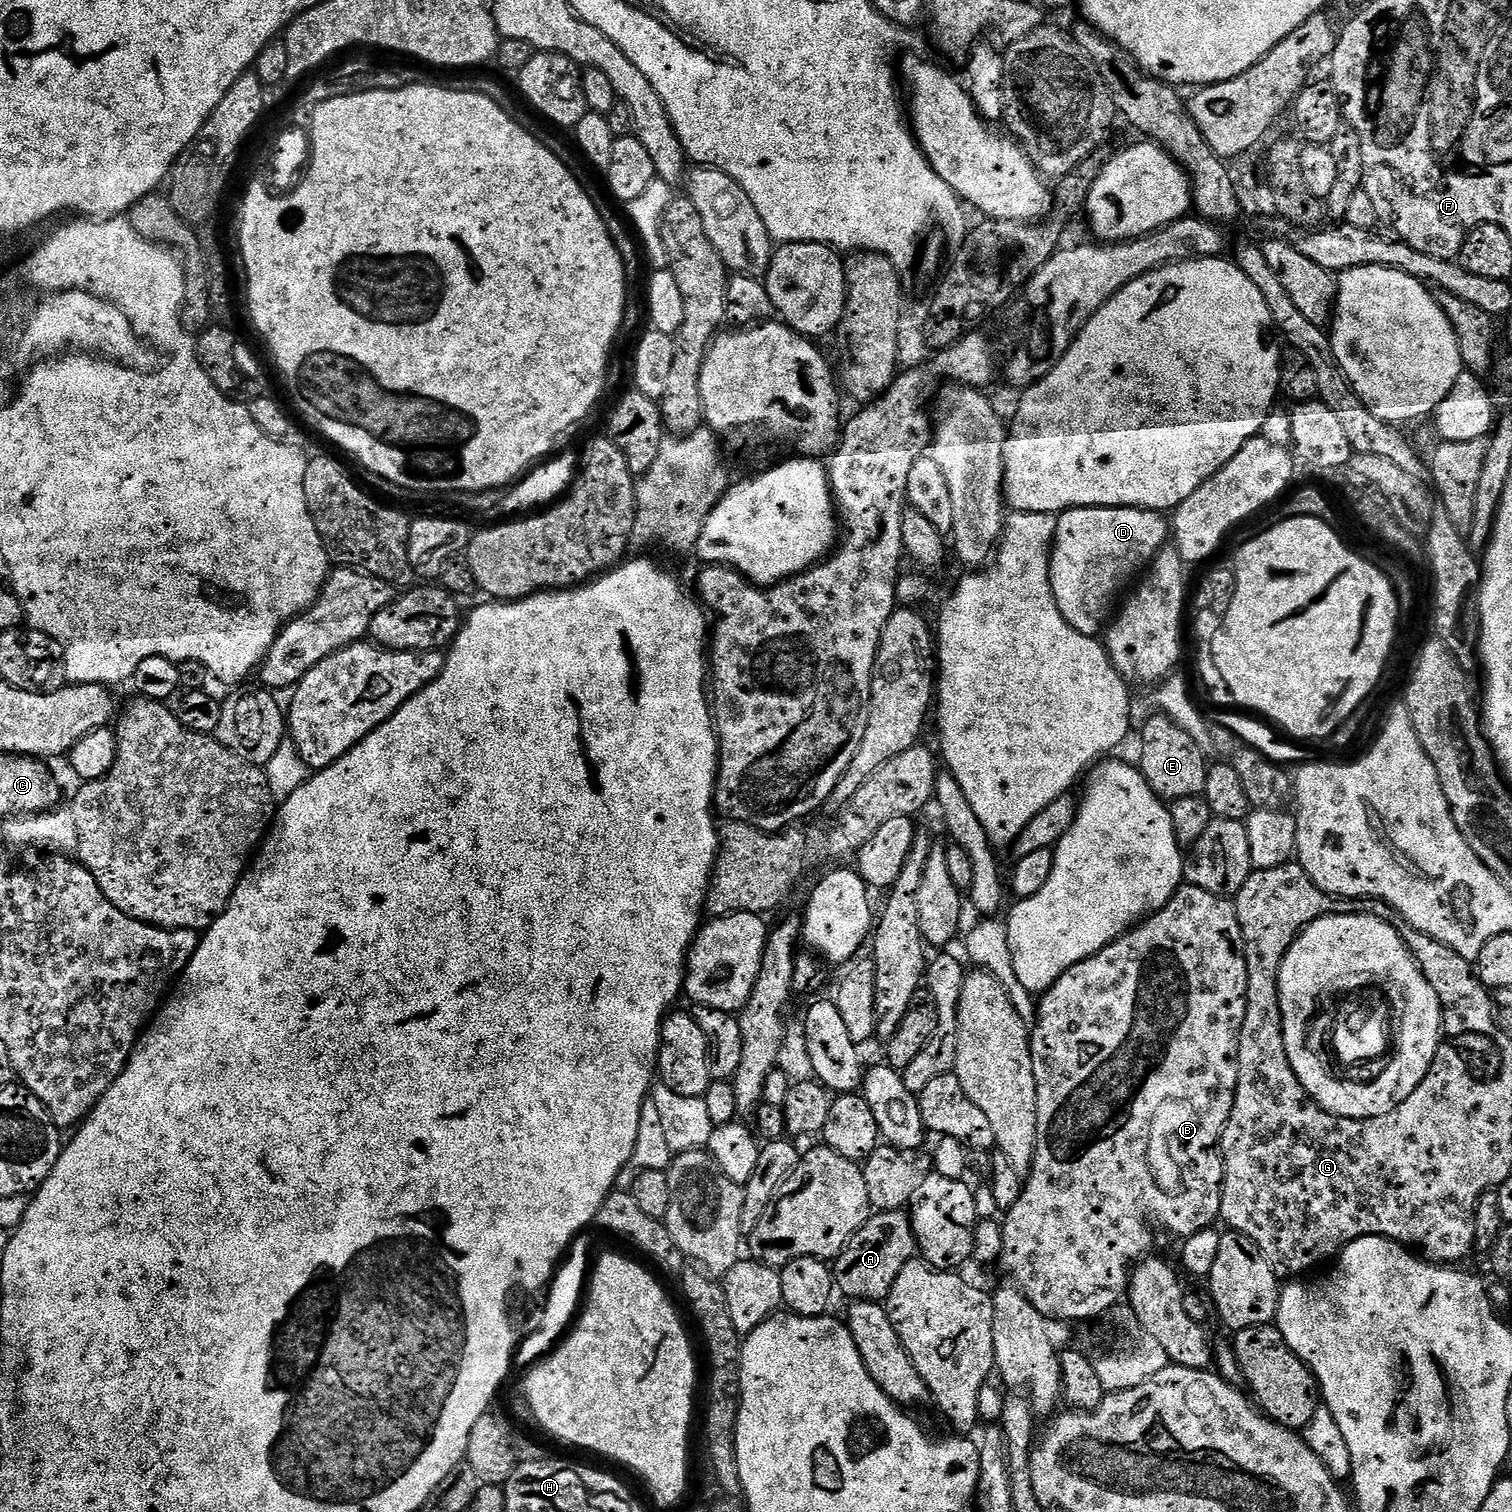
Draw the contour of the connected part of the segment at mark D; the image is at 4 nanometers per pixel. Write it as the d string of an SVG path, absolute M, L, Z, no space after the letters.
M1069 508L1068 511L1059 513L1048 569L1058 610L1074 630L1078 630L1083 636L1095 637L1105 627L1113 611L1112 599L1116 596L1120 579L1124 575L1134 575L1136 568L1143 564L1151 565L1161 555L1160 547L1167 540L1169 543L1170 524L1164 519L1161 513L1152 512L1148 508Z

